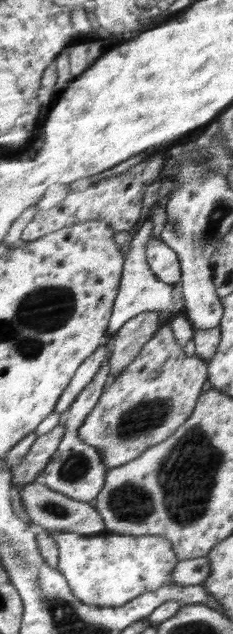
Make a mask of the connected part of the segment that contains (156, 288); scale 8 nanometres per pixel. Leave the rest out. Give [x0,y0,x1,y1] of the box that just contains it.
[102,219,175,346]

